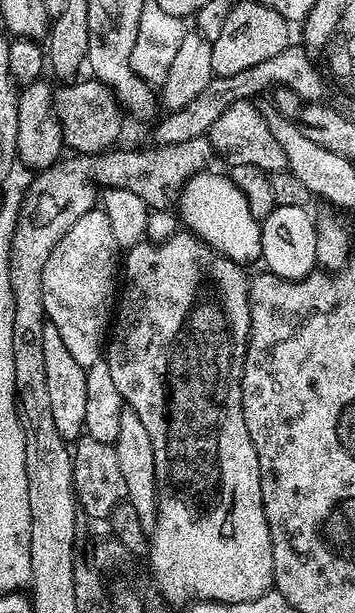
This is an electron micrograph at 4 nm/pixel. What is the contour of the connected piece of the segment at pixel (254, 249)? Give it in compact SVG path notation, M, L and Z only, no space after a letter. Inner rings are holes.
M203 169L192 176L182 188L177 200L176 211L182 214L185 230L205 241L212 250L221 251L224 257L235 261L262 258L262 225L252 217L244 193L230 180L229 174L218 176L211 169Z

